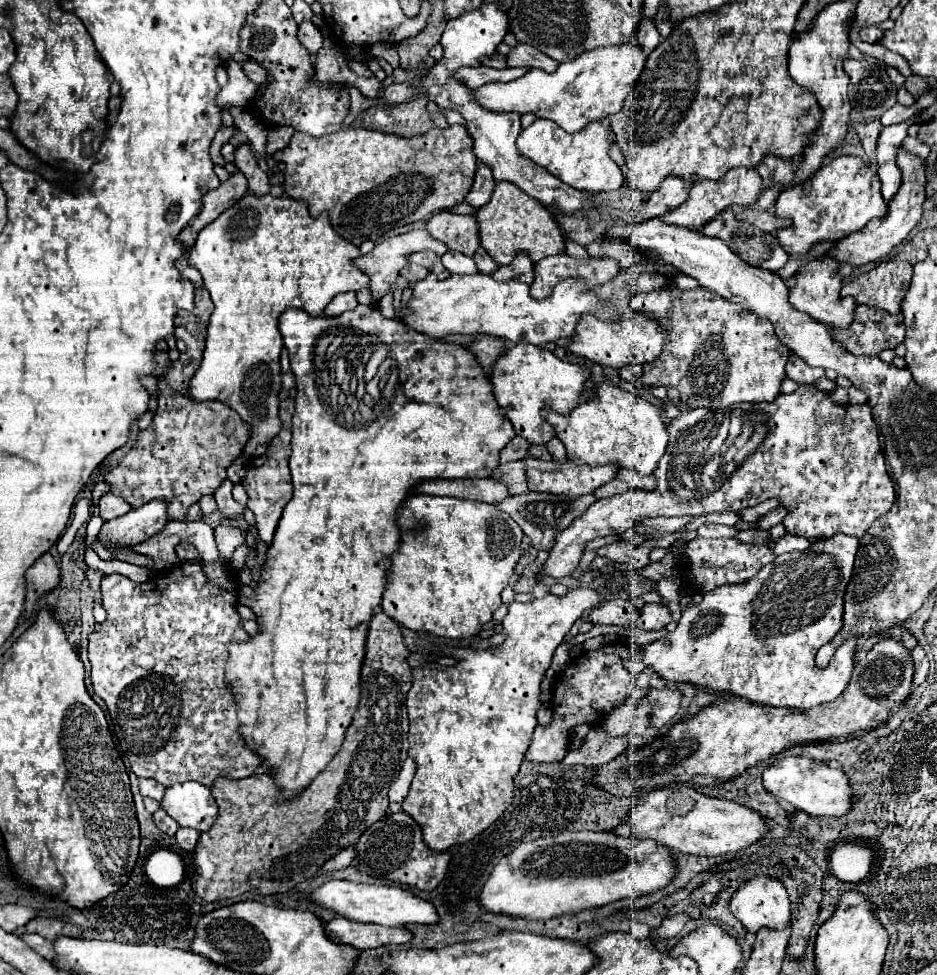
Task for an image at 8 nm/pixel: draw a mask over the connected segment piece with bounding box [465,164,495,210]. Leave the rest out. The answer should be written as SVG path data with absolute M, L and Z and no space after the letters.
M479 164L477 176L475 176L475 184L471 186L469 194L465 196L465 202L471 204L475 210L479 210L481 206L485 206L485 204L491 200L493 188L495 188L495 180L493 180L493 176L491 176L489 166Z

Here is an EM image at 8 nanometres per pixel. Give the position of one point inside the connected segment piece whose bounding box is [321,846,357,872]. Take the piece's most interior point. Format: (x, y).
(345, 857)

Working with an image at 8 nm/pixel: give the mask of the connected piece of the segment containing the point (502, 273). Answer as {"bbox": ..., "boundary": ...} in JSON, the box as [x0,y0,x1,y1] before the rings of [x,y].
{"bbox":[493,254,533,284],"boundary":[[[517,254],[517,258],[513,260],[513,264],[509,266],[501,266],[495,274],[493,274],[495,280],[499,282],[507,282],[507,280],[519,280],[519,282],[525,282],[525,284],[533,284],[533,264],[529,260],[527,254]]]}

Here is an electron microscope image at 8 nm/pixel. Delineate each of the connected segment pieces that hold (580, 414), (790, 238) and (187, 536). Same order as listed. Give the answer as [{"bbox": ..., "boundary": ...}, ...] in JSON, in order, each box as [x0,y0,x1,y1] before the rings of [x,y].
[{"bbox":[543,384,667,476],"boundary":[[[613,384],[595,386],[597,398],[581,402],[569,416],[561,416],[553,410],[543,410],[543,418],[555,428],[557,438],[567,448],[567,458],[577,464],[603,466],[613,464],[619,468],[635,468],[641,476],[651,476],[665,454],[667,430],[659,416],[659,410]]]},{"bbox":[775,156,887,256],"boundary":[[[855,156],[833,158],[807,182],[789,186],[779,194],[775,208],[777,216],[793,220],[789,228],[775,232],[775,238],[789,256],[805,254],[819,242],[835,242],[837,238],[845,238],[851,232],[863,230],[873,218],[885,218],[887,214],[887,204],[881,196],[877,174],[861,158]]]},{"bbox":[133,520,221,574],"boundary":[[[173,520],[173,522],[165,524],[165,528],[161,532],[157,532],[151,538],[147,538],[145,542],[137,544],[133,550],[137,554],[151,558],[153,572],[159,574],[177,564],[175,546],[179,542],[191,542],[199,550],[203,562],[221,560],[221,554],[217,554],[217,544],[213,538],[213,528],[209,524],[205,524],[203,520],[197,520],[197,522]]]}]

